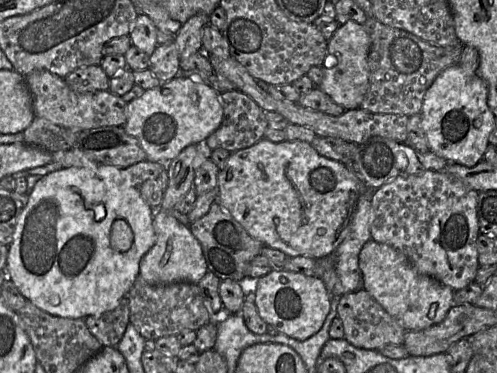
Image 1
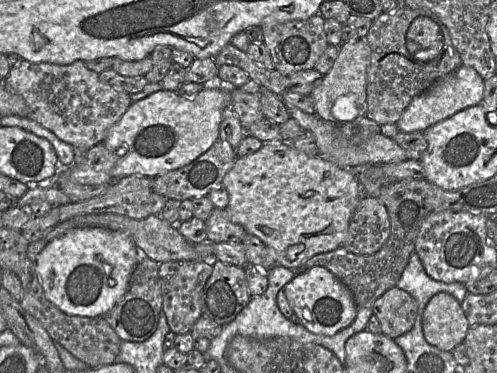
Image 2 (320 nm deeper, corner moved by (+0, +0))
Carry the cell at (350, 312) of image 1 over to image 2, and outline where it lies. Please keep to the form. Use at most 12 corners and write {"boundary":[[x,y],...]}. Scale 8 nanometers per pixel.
{"boundary":[[398,287],[371,309],[391,339],[410,331],[416,300]]}

